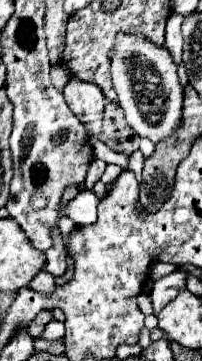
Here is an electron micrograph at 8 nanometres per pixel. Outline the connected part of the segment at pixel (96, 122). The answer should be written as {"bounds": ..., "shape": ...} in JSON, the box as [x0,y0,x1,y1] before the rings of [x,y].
{"bounds":[64,77,108,137],"shape":[[[70,77],[64,87],[64,99],[74,115],[98,137],[102,127],[102,109],[108,103],[102,89],[94,83],[78,81],[78,77]]]}

